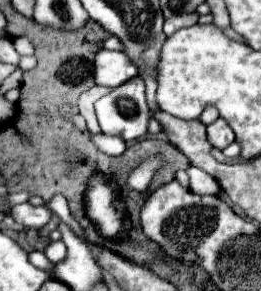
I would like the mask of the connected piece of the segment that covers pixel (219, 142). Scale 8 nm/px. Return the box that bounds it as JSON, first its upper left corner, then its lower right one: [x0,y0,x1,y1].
[207,119,235,149]

